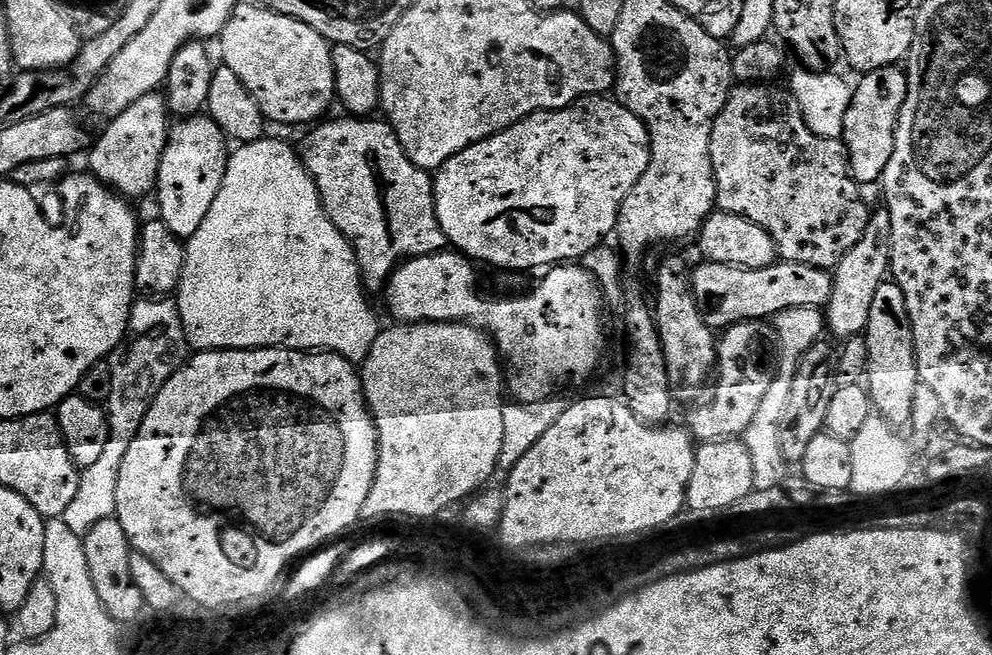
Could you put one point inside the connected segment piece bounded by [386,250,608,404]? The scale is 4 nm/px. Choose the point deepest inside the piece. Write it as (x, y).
(554, 336)

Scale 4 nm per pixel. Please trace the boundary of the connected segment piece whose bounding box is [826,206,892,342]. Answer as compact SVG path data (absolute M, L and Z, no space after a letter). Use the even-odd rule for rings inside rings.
M877 207L868 217L864 237L842 258L834 270L832 293L826 305L826 328L833 332L840 342L852 336L863 336L870 322L870 306L874 302L874 293L878 286L886 282L892 266L892 235L890 234L890 214L887 208Z

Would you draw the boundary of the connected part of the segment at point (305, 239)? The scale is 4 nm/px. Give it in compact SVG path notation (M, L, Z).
M265 138L263 140L256 140L252 144L239 145L229 155L228 165L226 166L226 174L222 178L222 186L218 190L218 198L214 198L214 206L210 206L210 214L206 214L206 218L202 222L202 226L198 226L198 230L194 230L194 234L187 237L186 247L184 250L184 265L182 266L182 278L180 279L180 285L176 288L174 293L174 299L176 302L176 309L180 312L182 318L182 326L184 327L184 333L188 339L189 349L196 352L215 352L217 350L247 350L249 348L293 348L295 352L337 352L340 356L345 356L347 360L353 362L362 362L370 354L372 344L379 338L382 331L382 324L376 321L376 312L368 305L368 299L370 299L369 293L366 291L366 285L360 275L360 263L356 257L356 251L352 249L352 244L344 235L338 230L338 226L334 226L332 219L326 214L324 204L320 200L320 192L316 189L315 182L312 181L312 175L308 173L307 166L304 165L303 159L288 144L283 144L280 140L271 140L271 138Z

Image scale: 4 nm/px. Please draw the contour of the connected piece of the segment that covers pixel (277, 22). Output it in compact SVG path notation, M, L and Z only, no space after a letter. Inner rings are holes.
M241 2L220 31L218 43L223 67L234 70L234 74L242 78L242 86L246 86L258 102L265 121L311 125L334 104L333 45L306 22L273 12L267 6L259 8L256 4Z

